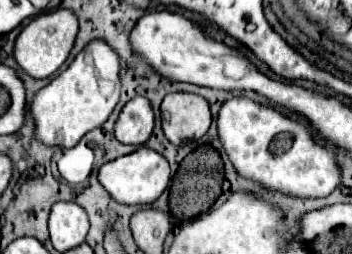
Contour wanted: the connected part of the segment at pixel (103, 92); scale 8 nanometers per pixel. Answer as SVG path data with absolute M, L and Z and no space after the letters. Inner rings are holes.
M92 40L64 72L60 72L48 86L34 94L30 114L36 126L36 140L44 146L74 148L84 134L100 128L108 120L120 98L118 70L118 54L104 40Z

